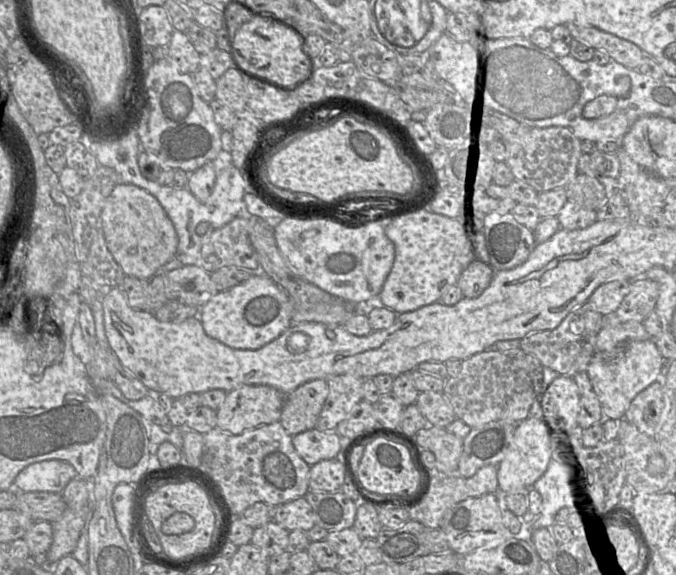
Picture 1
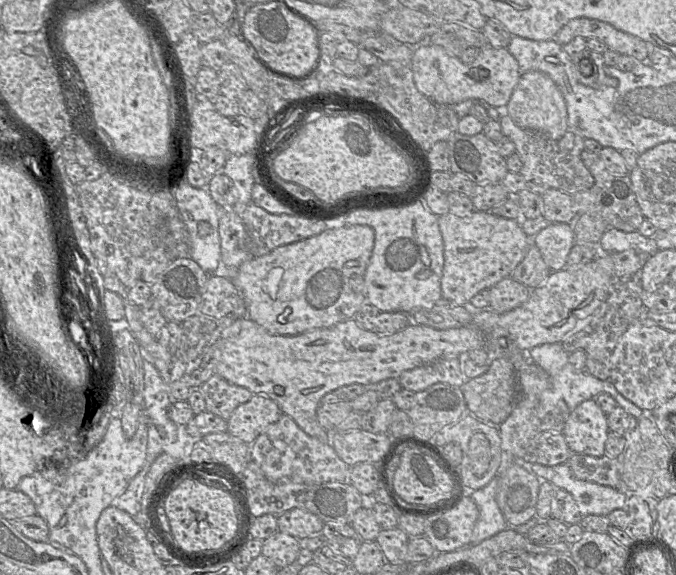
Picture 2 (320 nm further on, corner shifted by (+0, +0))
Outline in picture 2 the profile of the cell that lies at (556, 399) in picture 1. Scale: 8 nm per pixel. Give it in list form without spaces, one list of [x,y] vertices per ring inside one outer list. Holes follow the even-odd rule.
[[[590,399],[571,411],[562,434],[572,454],[601,457],[609,432],[607,414],[596,399]]]

